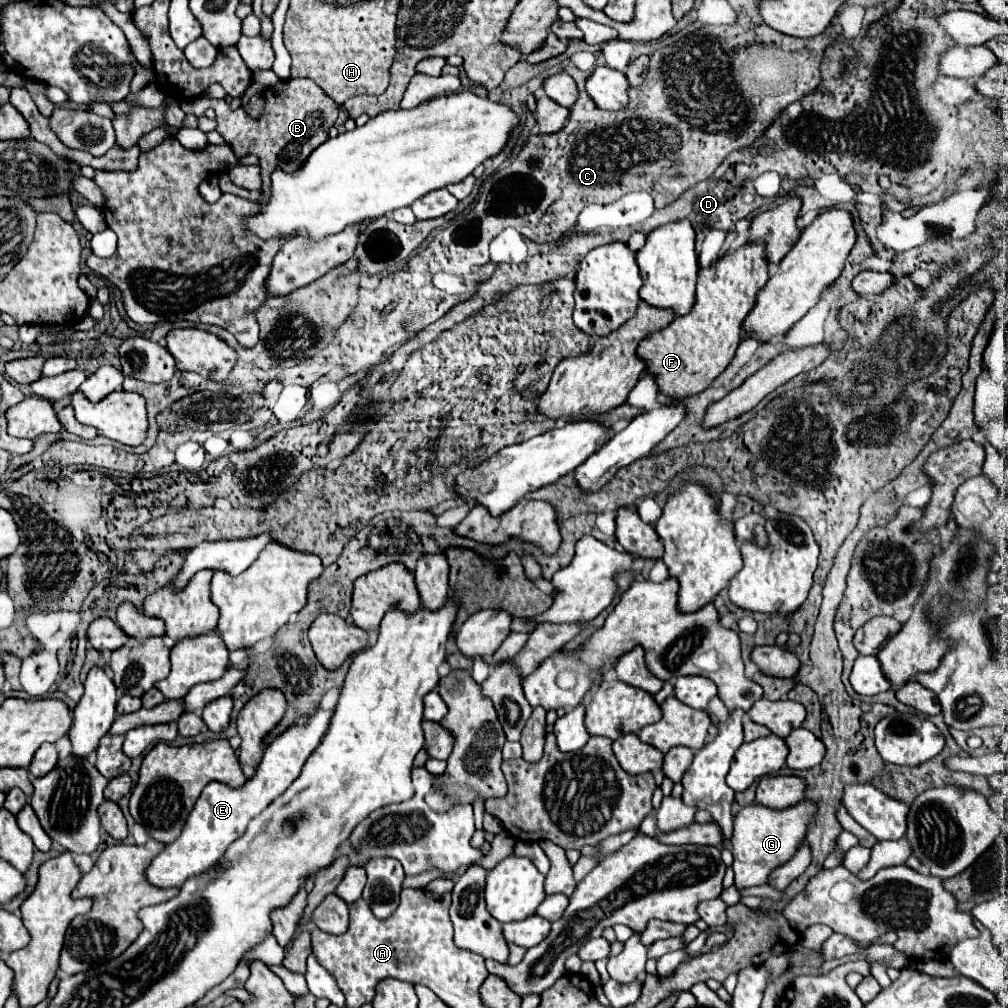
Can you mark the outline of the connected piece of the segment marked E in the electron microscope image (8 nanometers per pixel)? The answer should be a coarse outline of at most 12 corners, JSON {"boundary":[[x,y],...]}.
{"boundary":[[333,711],[265,749],[241,789],[209,783],[145,869],[161,889],[205,873],[295,781]]}

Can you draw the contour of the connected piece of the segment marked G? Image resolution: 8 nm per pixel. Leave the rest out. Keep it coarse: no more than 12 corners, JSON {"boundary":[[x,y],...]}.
{"boundary":[[809,805],[733,819],[735,887],[765,885],[805,841]]}

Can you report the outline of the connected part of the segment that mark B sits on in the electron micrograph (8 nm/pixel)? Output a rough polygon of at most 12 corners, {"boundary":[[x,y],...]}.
{"boundary":[[309,79],[265,91],[261,119],[209,99],[235,155],[295,173],[329,139],[337,103]]}

